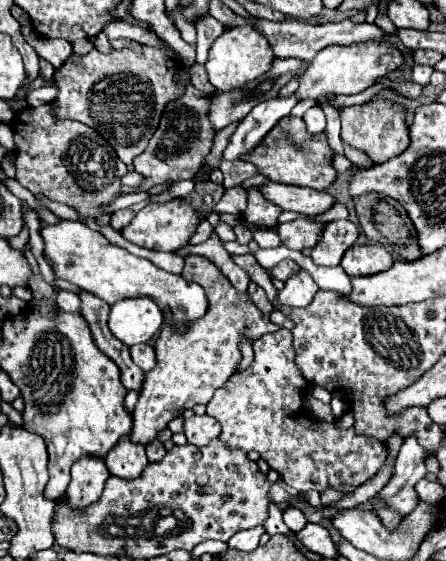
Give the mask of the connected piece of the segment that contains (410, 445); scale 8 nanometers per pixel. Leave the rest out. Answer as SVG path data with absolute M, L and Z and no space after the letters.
M410 434L398 452L394 478L390 478L390 482L384 486L382 492L374 496L374 500L370 498L358 508L374 508L376 500L384 500L386 504L390 504L390 508L398 508L398 512L410 514L418 504L418 494L414 490L414 484L426 476L424 462L428 456L430 454L426 452L426 448L420 446L414 434Z

